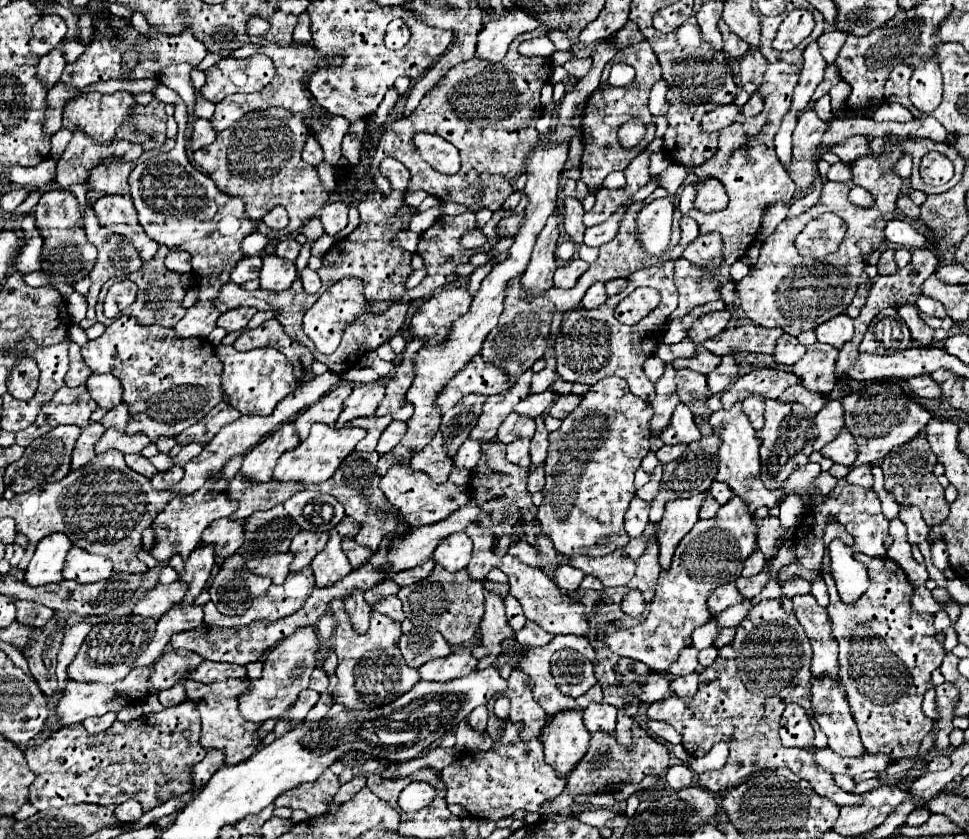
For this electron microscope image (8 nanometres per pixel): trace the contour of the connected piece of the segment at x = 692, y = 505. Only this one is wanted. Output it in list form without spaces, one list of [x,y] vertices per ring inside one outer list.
[[[702,492],[702,494],[696,494],[694,498],[674,500],[674,502],[666,504],[664,518],[656,524],[656,534],[658,534],[658,544],[660,544],[658,564],[662,566],[662,570],[670,568],[670,562],[672,562],[672,556],[674,556],[678,542],[696,524],[698,510],[700,510],[702,498],[706,494],[708,492]]]

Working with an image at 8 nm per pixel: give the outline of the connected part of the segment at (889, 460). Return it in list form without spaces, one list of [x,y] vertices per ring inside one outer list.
[[[916,436],[900,448],[888,452],[888,456],[884,456],[884,460],[880,462],[886,492],[892,494],[900,506],[918,506],[928,526],[940,524],[948,516],[950,508],[950,504],[944,500],[944,488],[938,484],[938,478],[934,474],[934,466],[936,454],[930,450],[930,444],[924,436]]]

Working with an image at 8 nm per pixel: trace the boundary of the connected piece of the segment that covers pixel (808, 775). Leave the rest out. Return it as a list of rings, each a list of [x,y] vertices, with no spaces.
[[[784,598],[784,600],[762,600],[760,604],[756,604],[752,608],[752,612],[748,614],[748,618],[744,618],[738,626],[736,626],[736,638],[732,644],[724,646],[718,650],[718,658],[714,660],[714,664],[710,668],[706,668],[700,674],[700,688],[720,688],[716,692],[720,692],[720,700],[718,700],[718,720],[716,718],[708,718],[704,720],[704,712],[698,716],[698,712],[694,712],[694,716],[690,716],[690,700],[680,700],[680,698],[664,698],[656,704],[652,704],[648,708],[648,718],[650,720],[662,720],[666,724],[670,724],[672,728],[676,728],[682,734],[682,744],[686,748],[688,754],[692,754],[694,758],[702,758],[708,754],[708,750],[716,744],[716,742],[726,742],[730,746],[730,754],[728,760],[724,764],[724,768],[720,770],[708,770],[704,774],[698,776],[698,782],[702,788],[708,788],[710,792],[722,792],[728,790],[736,784],[740,784],[746,776],[750,776],[756,770],[776,770],[776,768],[790,768],[794,774],[798,774],[800,778],[808,780],[812,790],[818,796],[824,796],[832,802],[836,802],[838,806],[844,804],[860,804],[862,796],[860,794],[850,794],[844,792],[842,788],[838,788],[832,780],[832,774],[826,772],[824,768],[820,768],[820,764],[814,760],[814,754],[810,750],[804,748],[784,748],[780,744],[778,738],[778,722],[780,716],[786,708],[786,704],[794,702],[800,704],[804,710],[810,710],[810,698],[812,698],[812,672],[810,672],[810,660],[812,660],[812,648],[810,642],[806,638],[804,628],[800,626],[800,622],[796,620],[794,612],[792,612],[792,600]]]

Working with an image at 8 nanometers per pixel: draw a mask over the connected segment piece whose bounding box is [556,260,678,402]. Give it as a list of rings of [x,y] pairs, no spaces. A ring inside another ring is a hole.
[[[666,260],[660,264],[654,264],[650,268],[642,268],[640,272],[634,272],[627,278],[628,284],[622,294],[610,296],[602,306],[594,310],[584,310],[584,308],[574,308],[572,312],[566,314],[560,334],[558,334],[558,344],[556,344],[556,370],[558,376],[568,380],[568,382],[578,382],[578,384],[596,384],[598,380],[606,376],[618,376],[624,378],[630,386],[630,390],[646,400],[652,402],[656,398],[654,384],[644,376],[642,364],[648,356],[654,352],[654,342],[662,340],[662,333],[666,328],[668,316],[676,310],[678,306],[678,292],[674,286],[674,262]],[[638,286],[652,286],[660,292],[662,300],[654,312],[650,312],[644,320],[640,320],[634,326],[624,326],[614,318],[614,308],[616,304],[630,294]]]

